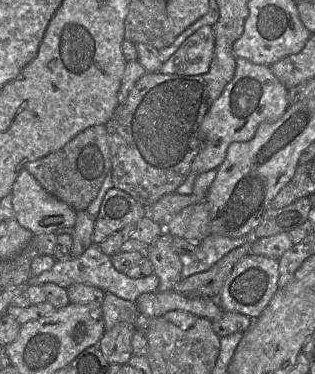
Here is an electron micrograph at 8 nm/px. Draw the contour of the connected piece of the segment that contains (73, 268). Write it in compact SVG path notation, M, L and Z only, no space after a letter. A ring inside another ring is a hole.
M92 244L81 256L72 257L68 260L57 260L50 270L44 271L35 277L31 276L30 280L25 284L30 286L33 284L43 285L45 283L54 283L65 289L73 284L81 283L98 287L104 292L135 302L141 294L157 291L159 278L155 274L144 278L128 277L125 273L116 270L112 264L111 256L104 254L99 245Z

